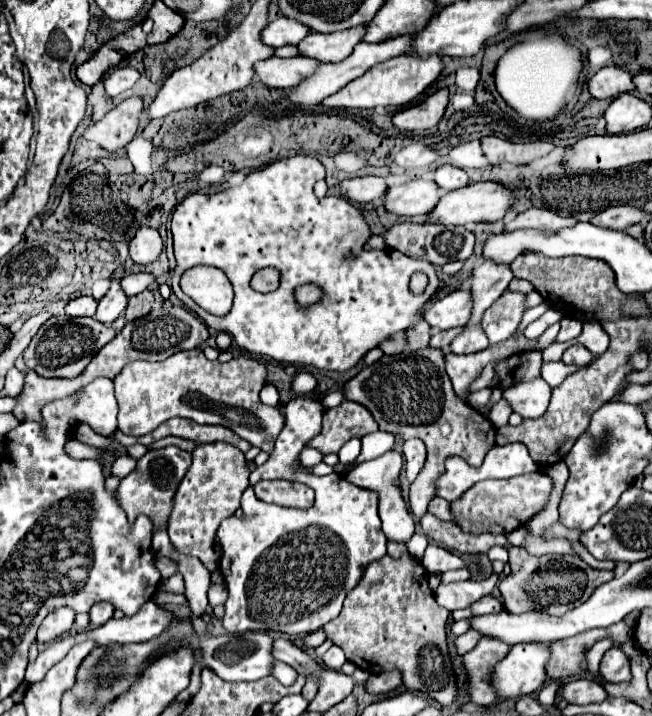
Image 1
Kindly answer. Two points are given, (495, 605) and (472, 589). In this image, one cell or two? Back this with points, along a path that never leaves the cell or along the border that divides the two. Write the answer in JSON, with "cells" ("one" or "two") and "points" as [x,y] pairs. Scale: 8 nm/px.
{"cells":"two","points":[[450,613],[458,609],[468,608],[469,606],[471,606],[471,604],[477,602],[477,600],[483,598],[483,596],[492,595]]}

